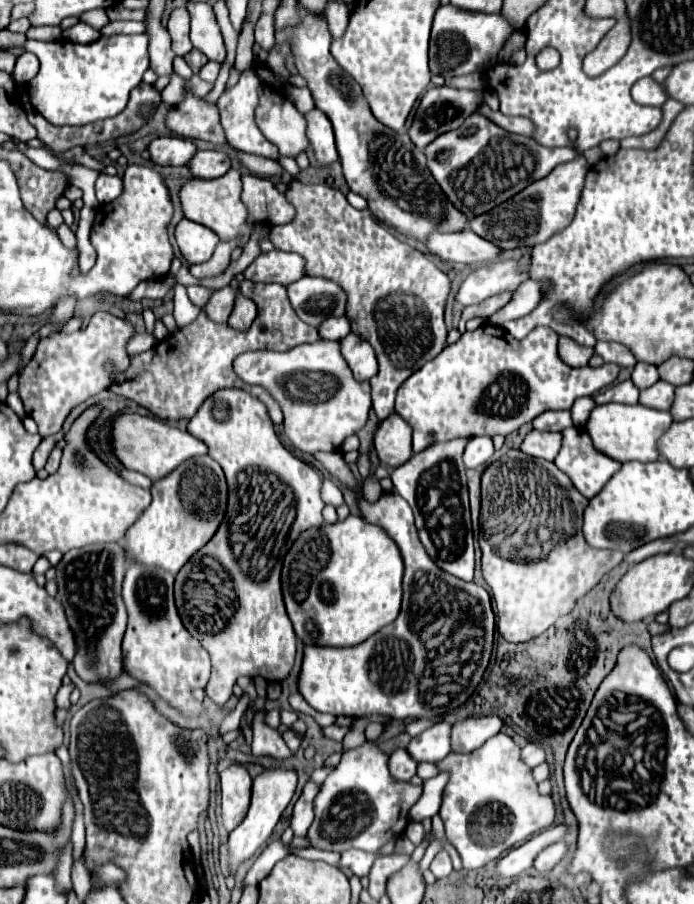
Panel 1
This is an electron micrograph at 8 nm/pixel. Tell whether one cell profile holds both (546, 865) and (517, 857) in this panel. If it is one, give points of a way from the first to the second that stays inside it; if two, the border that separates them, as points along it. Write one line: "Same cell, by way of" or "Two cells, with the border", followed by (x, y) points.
Two cells, with the border (532, 870), (532, 864), (534, 863), (535, 857), (542, 850), (544, 850), (544, 848), (547, 848), (548, 846), (555, 844), (556, 842), (563, 841)

